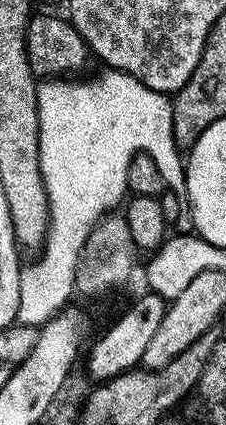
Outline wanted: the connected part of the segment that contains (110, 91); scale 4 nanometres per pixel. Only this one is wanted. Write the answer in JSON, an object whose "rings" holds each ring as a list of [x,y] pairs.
{"rings":[[[102,69],[95,79],[87,83],[70,83],[69,78],[54,77],[43,82],[38,88],[38,145],[40,147],[40,173],[46,186],[46,196],[50,206],[50,224],[46,230],[46,240],[42,242],[39,257],[35,263],[26,263],[20,277],[20,309],[18,323],[24,327],[41,328],[43,323],[54,318],[63,310],[70,298],[75,298],[74,282],[76,269],[82,256],[84,245],[92,229],[107,213],[123,202],[127,194],[126,178],[132,157],[145,153],[156,161],[160,173],[167,177],[181,172],[183,156],[174,144],[170,133],[173,102],[163,92],[148,89],[136,77],[123,71]]]}

